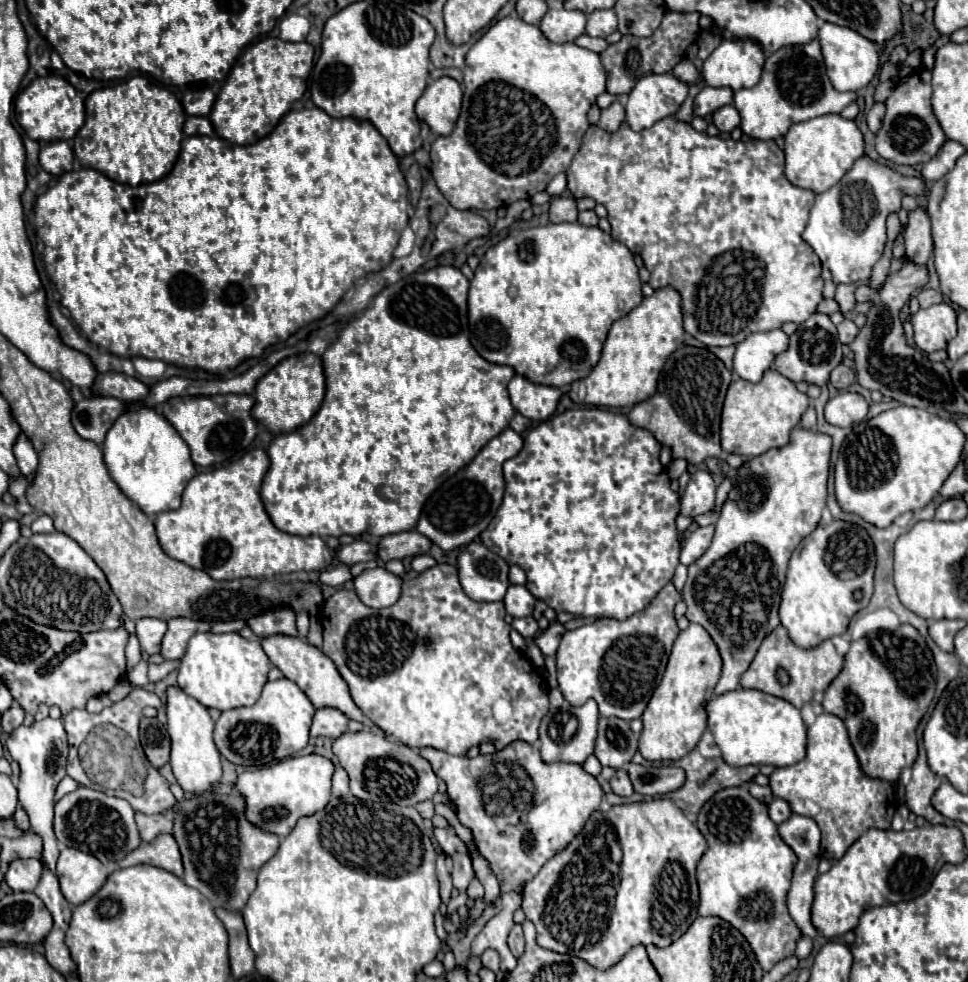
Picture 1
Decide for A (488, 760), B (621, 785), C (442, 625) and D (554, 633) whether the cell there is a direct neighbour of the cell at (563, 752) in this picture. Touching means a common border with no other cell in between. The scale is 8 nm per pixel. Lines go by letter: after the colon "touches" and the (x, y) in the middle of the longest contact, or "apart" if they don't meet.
A: touches (554, 762)
B: apart
C: touches (540, 723)
D: apart

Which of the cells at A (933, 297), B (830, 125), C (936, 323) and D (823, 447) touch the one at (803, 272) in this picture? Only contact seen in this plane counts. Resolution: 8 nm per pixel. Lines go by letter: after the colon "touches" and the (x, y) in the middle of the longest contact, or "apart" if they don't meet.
A: apart
B: touches (789, 180)
C: apart
D: apart

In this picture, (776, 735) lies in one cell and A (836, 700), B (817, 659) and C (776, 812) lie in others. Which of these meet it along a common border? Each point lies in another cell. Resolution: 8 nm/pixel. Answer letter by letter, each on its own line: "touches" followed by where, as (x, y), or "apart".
A: apart
B: touches (771, 695)
C: apart

